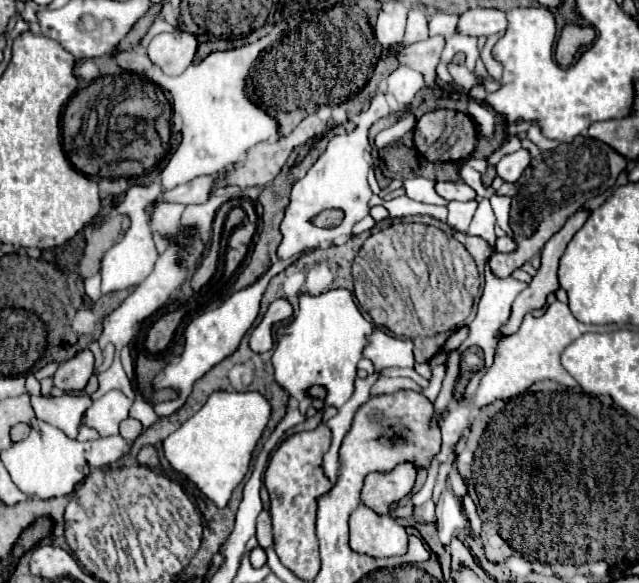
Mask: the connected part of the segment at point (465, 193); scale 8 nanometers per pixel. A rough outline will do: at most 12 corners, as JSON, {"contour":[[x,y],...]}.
{"contour":[[437,182],[435,190],[445,200],[477,198],[465,182]]}

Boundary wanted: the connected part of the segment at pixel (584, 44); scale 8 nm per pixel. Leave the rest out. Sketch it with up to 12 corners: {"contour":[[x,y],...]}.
{"contour":[[567,26],[557,42],[555,58],[571,66],[589,48],[595,32]]}

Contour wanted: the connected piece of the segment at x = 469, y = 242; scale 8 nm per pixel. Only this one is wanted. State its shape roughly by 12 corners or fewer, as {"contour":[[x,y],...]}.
{"contour":[[447,224],[443,230],[467,248],[477,264],[479,274],[493,254],[493,248],[479,236],[455,232]]}

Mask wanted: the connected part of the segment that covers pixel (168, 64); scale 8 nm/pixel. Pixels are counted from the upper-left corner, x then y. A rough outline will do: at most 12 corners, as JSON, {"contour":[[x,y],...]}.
{"contour":[[187,32],[159,34],[147,46],[167,76],[191,66],[197,38]]}

